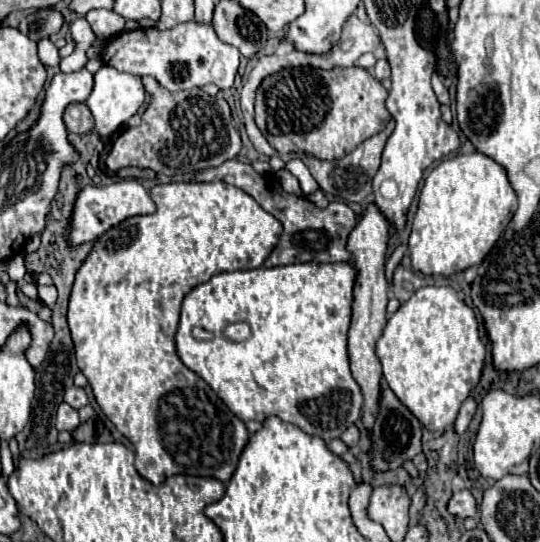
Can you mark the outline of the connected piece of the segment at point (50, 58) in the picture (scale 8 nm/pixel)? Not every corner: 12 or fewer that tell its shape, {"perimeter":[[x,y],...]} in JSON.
{"perimeter":[[50,39],[38,43],[38,57],[46,67],[58,67],[58,47]]}

